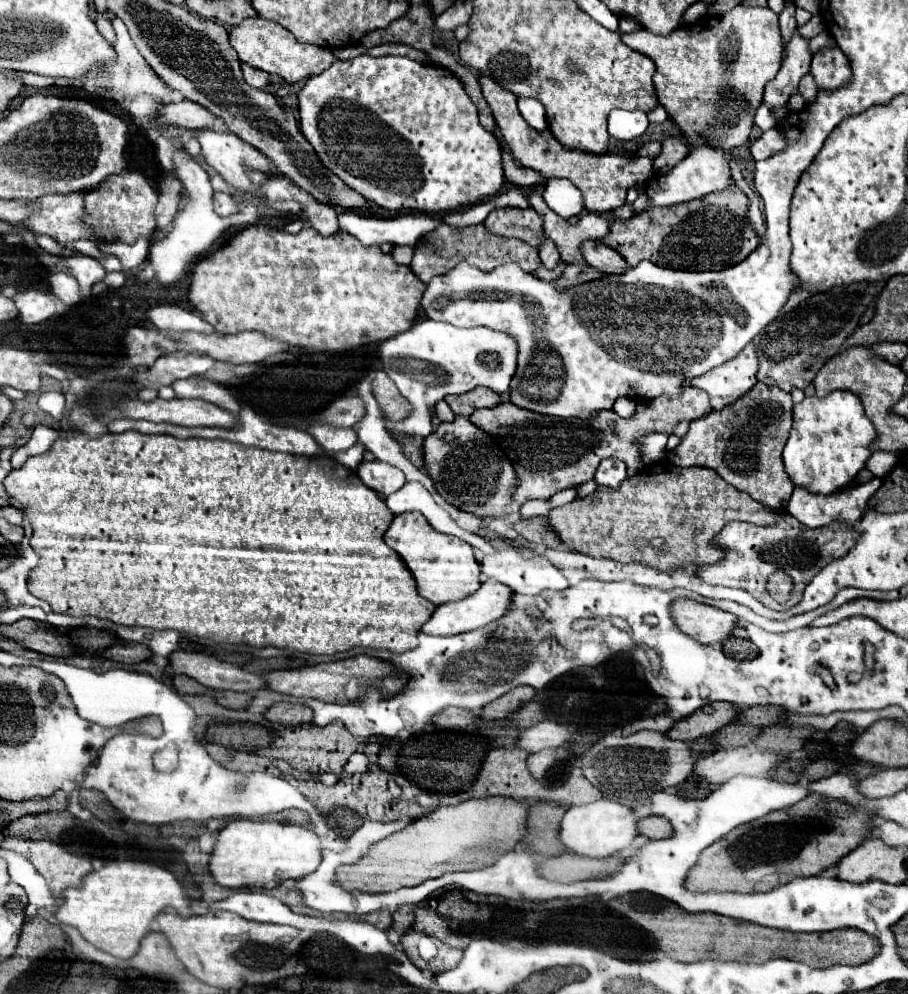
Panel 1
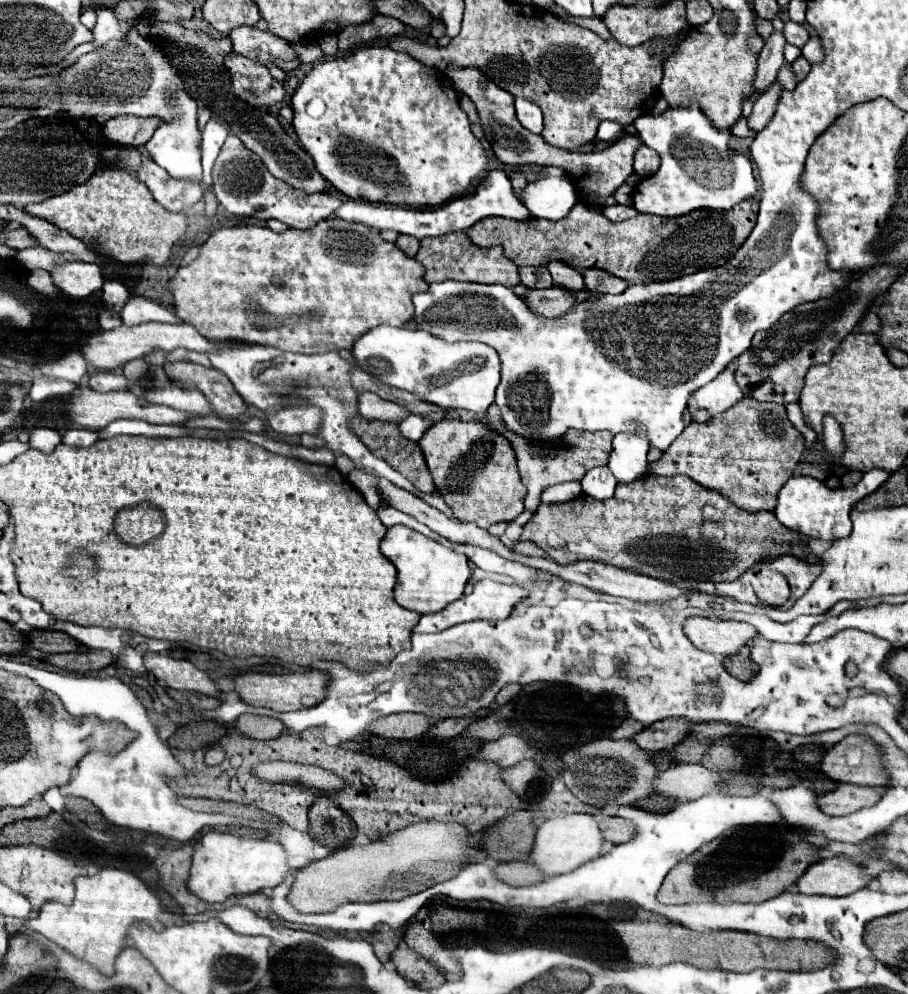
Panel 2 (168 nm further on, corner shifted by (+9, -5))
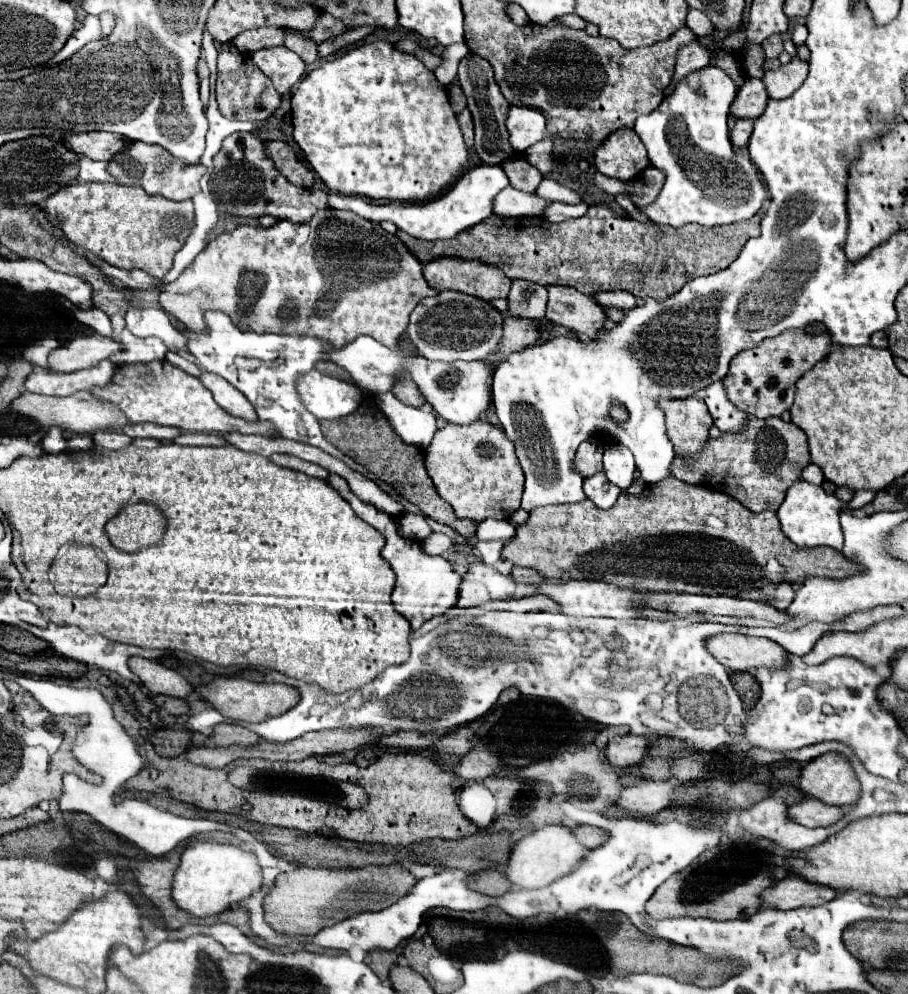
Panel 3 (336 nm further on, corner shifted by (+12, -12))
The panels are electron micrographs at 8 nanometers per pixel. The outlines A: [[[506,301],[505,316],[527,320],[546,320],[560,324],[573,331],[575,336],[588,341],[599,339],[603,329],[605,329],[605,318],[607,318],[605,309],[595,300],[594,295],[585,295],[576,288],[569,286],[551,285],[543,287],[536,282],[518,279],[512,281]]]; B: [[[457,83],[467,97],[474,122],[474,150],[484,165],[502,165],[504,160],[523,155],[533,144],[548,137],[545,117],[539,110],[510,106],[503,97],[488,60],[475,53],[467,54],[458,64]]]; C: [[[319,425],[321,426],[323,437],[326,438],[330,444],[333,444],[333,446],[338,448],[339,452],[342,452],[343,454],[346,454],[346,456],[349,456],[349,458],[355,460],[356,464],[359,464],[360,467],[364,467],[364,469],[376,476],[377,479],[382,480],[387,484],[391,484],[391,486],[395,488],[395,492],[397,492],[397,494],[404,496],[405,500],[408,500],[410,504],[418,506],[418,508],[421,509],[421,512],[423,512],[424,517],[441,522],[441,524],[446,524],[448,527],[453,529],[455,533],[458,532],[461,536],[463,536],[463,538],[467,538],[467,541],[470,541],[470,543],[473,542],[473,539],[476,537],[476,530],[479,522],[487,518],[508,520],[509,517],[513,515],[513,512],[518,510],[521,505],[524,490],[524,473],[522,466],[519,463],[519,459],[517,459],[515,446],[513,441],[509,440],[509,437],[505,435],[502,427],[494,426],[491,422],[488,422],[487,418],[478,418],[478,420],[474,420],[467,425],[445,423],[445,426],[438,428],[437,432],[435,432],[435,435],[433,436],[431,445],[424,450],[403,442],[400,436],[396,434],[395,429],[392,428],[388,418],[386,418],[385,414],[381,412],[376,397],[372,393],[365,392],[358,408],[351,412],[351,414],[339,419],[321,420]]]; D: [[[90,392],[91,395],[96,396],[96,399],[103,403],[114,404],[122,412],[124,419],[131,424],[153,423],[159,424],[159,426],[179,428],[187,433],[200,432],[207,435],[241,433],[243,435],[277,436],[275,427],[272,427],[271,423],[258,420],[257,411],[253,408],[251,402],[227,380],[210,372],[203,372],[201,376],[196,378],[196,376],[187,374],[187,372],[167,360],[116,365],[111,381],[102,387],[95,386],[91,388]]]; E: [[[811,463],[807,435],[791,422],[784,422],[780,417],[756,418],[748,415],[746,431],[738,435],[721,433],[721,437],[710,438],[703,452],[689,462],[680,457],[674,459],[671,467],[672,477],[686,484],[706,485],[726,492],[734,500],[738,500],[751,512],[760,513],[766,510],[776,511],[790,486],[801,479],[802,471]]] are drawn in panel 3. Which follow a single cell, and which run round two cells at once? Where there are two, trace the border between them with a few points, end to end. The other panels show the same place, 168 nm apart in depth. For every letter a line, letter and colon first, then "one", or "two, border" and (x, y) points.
A: two, border (547, 287), (546, 303), (545, 319)
B: two, border (510, 106), (504, 119), (504, 125), (508, 132), (510, 146), (517, 154)
C: two, border (425, 450), (424, 467), (436, 491), (451, 506), (458, 517), (474, 519), (478, 522)
D: two, border (198, 377), (210, 391), (212, 397), (226, 411), (245, 420), (258, 420)
E: one

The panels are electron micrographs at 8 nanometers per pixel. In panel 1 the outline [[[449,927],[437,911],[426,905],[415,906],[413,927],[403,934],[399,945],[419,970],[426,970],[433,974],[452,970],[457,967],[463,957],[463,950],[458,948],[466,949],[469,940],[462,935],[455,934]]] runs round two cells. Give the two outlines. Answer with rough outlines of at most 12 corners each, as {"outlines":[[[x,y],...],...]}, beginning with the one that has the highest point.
{"outlines":[[[415,906],[416,932],[428,934],[454,948],[469,940],[455,934],[432,908]],[[405,932],[399,945],[416,968],[452,970],[463,950],[428,934]]]}

